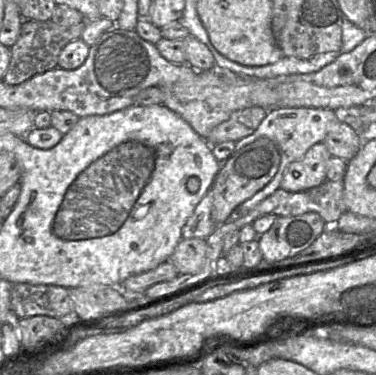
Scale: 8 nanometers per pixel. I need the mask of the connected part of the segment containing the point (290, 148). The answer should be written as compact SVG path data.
M275 108L268 110L266 117L262 120L258 128L248 138L238 143L238 149L254 142L258 138L268 137L275 141L280 150L280 164L274 178L266 184L261 190L254 194L251 198L247 199L239 206L237 206L230 214L228 221L234 222L239 218L245 216L250 212L258 203L265 198L272 195L276 190L281 187L281 181L287 167L294 161L301 159L305 153L315 144L324 141L327 134L332 128L337 127L341 122L340 112L324 109L324 108Z

